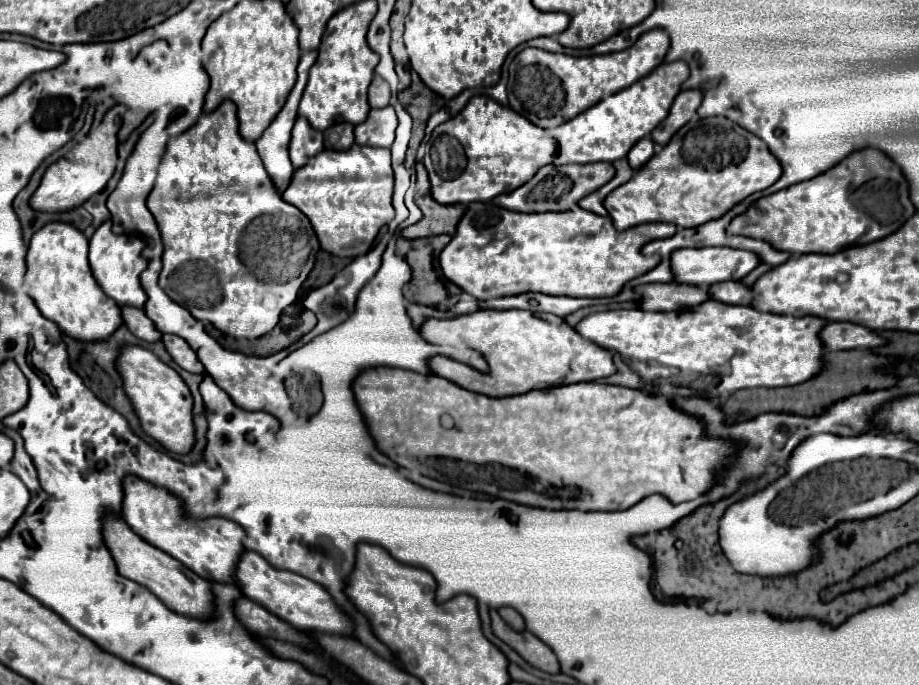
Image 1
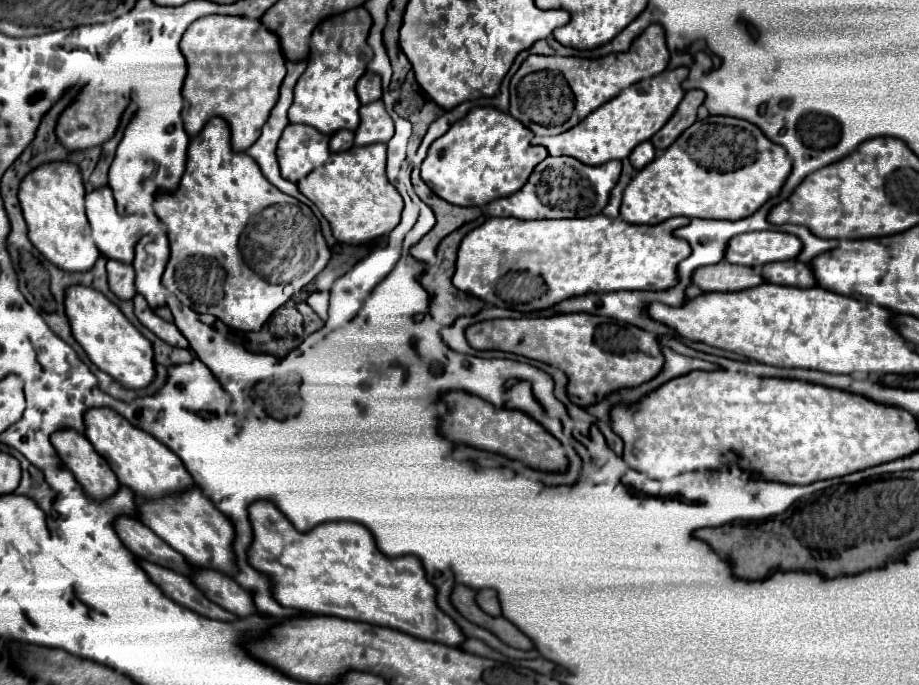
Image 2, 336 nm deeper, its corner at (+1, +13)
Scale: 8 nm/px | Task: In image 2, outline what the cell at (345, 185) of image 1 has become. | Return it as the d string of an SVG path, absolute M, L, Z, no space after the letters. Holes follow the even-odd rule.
M384 143L332 153L322 167L300 179L298 187L328 219L336 241L348 245L358 245L390 233L400 223L400 213L404 209L402 195L386 179Z

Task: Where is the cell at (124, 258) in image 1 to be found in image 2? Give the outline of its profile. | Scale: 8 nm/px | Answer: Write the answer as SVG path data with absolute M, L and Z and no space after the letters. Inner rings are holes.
M108 185L98 187L98 189L94 189L86 195L86 215L88 215L88 221L90 221L92 239L98 247L98 251L104 257L116 259L116 261L122 261L122 263L132 263L134 245L138 243L138 239L144 237L150 231L156 231L156 227L160 225L160 221L156 219L154 213L150 213L150 219L142 219L138 215L120 215L116 211L116 201L114 201L112 189Z

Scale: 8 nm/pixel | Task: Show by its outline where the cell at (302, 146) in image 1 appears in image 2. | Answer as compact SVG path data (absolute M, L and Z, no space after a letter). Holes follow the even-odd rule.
M288 125L278 139L276 157L282 177L298 183L330 157L328 135L308 125Z

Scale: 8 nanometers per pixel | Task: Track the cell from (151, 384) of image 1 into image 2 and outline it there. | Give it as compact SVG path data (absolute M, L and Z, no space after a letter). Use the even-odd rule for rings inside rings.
M76 285L68 287L68 299L64 299L68 319L72 323L72 335L84 347L90 361L114 377L124 387L146 387L154 379L154 353L152 343L122 315L122 311L100 291Z

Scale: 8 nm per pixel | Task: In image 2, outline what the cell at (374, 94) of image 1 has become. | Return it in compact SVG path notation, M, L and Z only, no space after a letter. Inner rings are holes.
M366 71L358 83L356 83L356 93L360 97L360 103L372 103L372 101L378 101L382 97L382 87L380 87L380 77Z

